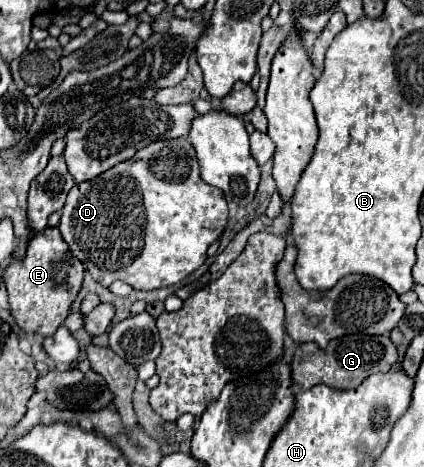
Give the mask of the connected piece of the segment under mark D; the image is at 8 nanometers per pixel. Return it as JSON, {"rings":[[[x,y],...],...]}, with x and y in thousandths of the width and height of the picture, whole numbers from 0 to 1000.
{"rings":[[[413,296],[413,300],[370,300],[356,304],[351,313],[342,313],[337,321],[328,321],[318,330],[318,338],[300,343],[300,347],[281,347],[281,355],[267,355],[262,364],[252,364],[252,373],[233,373],[233,381],[219,381],[215,390],[196,390],[196,394],[177,394],[172,407],[158,415],[149,454],[144,454],[144,475],[139,475],[139,493],[149,501],[149,514],[163,522],[167,540],[200,565],[200,578],[215,582],[215,591],[243,608],[243,612],[262,612],[271,600],[290,600],[300,608],[309,608],[318,621],[366,621],[380,612],[403,612],[427,604],[436,591],[446,591],[450,582],[460,582],[488,552],[488,531],[526,501],[531,484],[535,484],[535,467],[540,467],[540,450],[535,450],[535,433],[526,424],[526,411],[517,403],[493,398],[488,390],[479,390],[469,381],[469,351],[460,338],[460,321],[450,313],[450,304],[441,296]]]}

